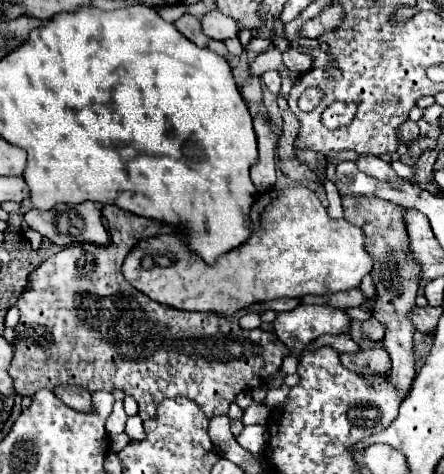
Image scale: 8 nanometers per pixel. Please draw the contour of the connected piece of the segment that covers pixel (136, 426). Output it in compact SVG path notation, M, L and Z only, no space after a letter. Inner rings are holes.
M130 416L126 420L126 430L124 430L132 440L142 440L144 438L144 428L142 428L142 420L138 416Z

